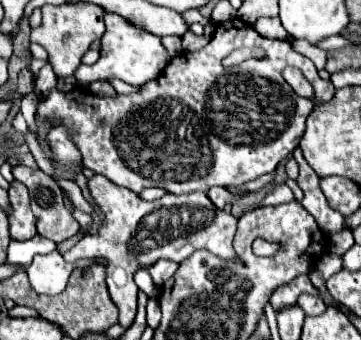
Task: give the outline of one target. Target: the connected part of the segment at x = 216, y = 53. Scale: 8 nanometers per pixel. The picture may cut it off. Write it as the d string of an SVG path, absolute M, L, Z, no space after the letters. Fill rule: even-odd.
M232 19L216 27L210 43L204 49L176 55L156 79L142 85L136 93L98 97L80 87L70 93L52 89L50 97L40 101L38 115L46 123L62 117L62 125L70 127L72 139L80 147L84 165L120 187L126 187L134 193L140 193L146 187L162 187L174 195L192 191L206 193L214 185L242 185L272 173L276 165L298 147L306 131L306 117L310 115L314 103L310 99L298 97L282 79L280 73L286 65L298 65L304 77L310 79L318 101L324 103L334 97L332 83L320 79L312 61L296 53L290 41L266 39L252 25ZM238 47L262 47L266 51L266 59L250 59L234 67L224 67L222 59ZM180 125L186 125L186 139L178 137Z

